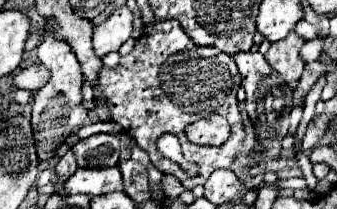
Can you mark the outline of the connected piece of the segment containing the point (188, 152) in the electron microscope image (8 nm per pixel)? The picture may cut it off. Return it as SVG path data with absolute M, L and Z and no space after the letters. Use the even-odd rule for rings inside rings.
M163 20L153 28L145 28L141 38L135 42L133 52L123 56L115 68L101 68L95 98L105 98L109 102L111 120L121 124L121 128L135 138L143 150L147 150L157 170L177 176L179 182L191 190L197 184L205 184L213 170L231 168L243 148L245 126L237 106L239 86L241 76L233 56L215 48L197 46L193 40L189 40L177 20ZM209 114L221 114L231 122L229 140L217 148L191 144L183 134L185 126ZM163 132L171 132L179 138L183 146L183 158L199 168L197 176L189 176L177 162L171 162L157 152L155 140Z

